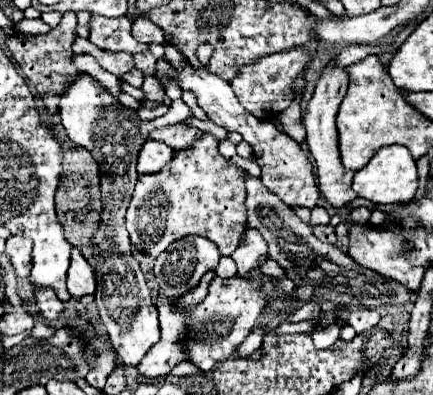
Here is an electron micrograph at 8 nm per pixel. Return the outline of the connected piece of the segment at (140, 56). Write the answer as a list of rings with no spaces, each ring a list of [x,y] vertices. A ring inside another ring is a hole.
[[[137,53],[135,57],[135,67],[141,69],[145,75],[155,75],[155,57],[151,53]]]

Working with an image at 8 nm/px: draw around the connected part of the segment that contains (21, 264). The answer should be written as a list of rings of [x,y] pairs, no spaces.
[[[9,237],[5,241],[5,253],[9,255],[9,261],[11,261],[11,267],[13,267],[15,275],[19,275],[19,277],[29,275],[31,249],[33,249],[33,243],[25,237]]]

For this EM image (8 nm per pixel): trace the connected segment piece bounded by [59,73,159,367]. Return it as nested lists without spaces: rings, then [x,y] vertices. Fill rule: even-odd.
[[[81,73],[73,79],[73,83],[67,83],[63,93],[59,95],[59,115],[61,123],[73,143],[79,147],[85,147],[91,151],[91,155],[97,159],[101,167],[101,195],[103,195],[103,215],[101,215],[101,227],[97,229],[93,237],[93,255],[95,255],[95,279],[97,279],[97,291],[95,291],[95,305],[99,309],[103,327],[109,335],[111,345],[117,351],[119,361],[125,367],[137,367],[137,363],[145,357],[145,353],[159,341],[159,321],[157,321],[157,309],[151,301],[151,291],[147,287],[145,275],[139,267],[139,263],[131,255],[131,243],[127,229],[123,225],[125,221],[125,211],[129,205],[129,199],[133,195],[135,183],[137,183],[137,155],[143,147],[143,143],[149,137],[149,131],[157,129],[153,121],[143,121],[139,119],[135,109],[129,109],[121,105],[95,77],[89,73]]]

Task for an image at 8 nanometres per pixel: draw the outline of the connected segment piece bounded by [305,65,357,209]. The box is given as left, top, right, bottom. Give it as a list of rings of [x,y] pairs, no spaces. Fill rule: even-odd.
[[[325,67],[323,75],[319,77],[317,81],[317,87],[315,87],[315,93],[311,97],[311,101],[307,103],[307,113],[305,113],[305,129],[307,129],[307,145],[309,145],[309,151],[315,159],[315,165],[317,165],[317,177],[319,177],[319,189],[321,193],[325,195],[325,199],[341,209],[345,203],[353,201],[357,195],[355,191],[351,189],[351,179],[353,179],[353,171],[347,171],[343,169],[341,165],[341,159],[339,159],[339,149],[337,149],[337,127],[335,127],[335,115],[339,111],[339,105],[345,97],[345,91],[347,91],[347,83],[349,83],[349,77],[345,73],[345,69],[339,69],[339,67]]]

